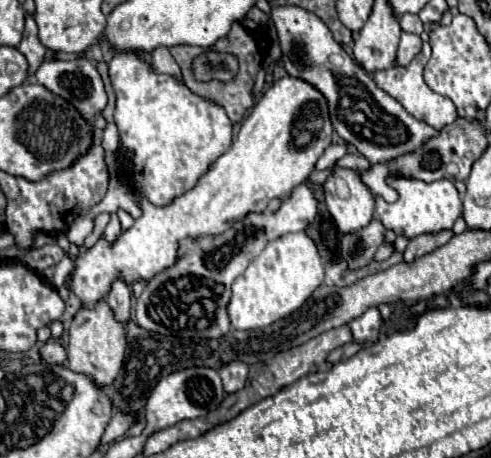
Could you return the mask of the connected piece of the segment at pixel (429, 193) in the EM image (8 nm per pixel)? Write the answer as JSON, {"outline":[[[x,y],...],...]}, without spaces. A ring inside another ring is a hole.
{"outline":[[[389,176],[387,184],[397,190],[399,198],[397,202],[389,204],[381,196],[375,196],[375,216],[385,224],[387,230],[393,230],[395,234],[403,234],[407,238],[415,238],[419,234],[431,234],[441,232],[447,228],[453,228],[455,220],[461,216],[463,204],[459,198],[457,188],[451,180],[437,180],[437,182],[423,182],[423,180],[411,180],[405,176]]]}

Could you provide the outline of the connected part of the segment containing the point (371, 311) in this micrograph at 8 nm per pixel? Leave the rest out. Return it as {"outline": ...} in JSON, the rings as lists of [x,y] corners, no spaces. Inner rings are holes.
{"outline":[[[371,306],[359,318],[351,320],[349,328],[351,328],[353,338],[357,342],[361,342],[361,344],[373,344],[373,342],[377,342],[381,324],[383,324],[383,318],[381,318],[377,306]]]}

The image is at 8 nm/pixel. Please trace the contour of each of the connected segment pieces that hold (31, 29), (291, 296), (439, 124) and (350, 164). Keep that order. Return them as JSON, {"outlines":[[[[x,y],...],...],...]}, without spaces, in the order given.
{"outlines":[[[[27,16],[27,20],[25,20],[25,32],[23,32],[19,52],[27,58],[27,62],[29,62],[29,78],[33,78],[39,64],[45,60],[45,52],[47,52],[47,48],[43,48],[43,44],[39,44],[37,24],[35,24],[33,16]]],[[[305,232],[287,234],[279,240],[273,240],[233,284],[233,296],[227,306],[231,326],[237,330],[255,330],[269,326],[283,316],[299,310],[303,302],[313,294],[313,290],[321,284],[323,262],[315,248],[315,242]]],[[[425,42],[423,48],[421,48],[421,52],[407,66],[395,66],[395,68],[387,68],[383,72],[375,72],[373,80],[377,82],[377,86],[383,92],[387,92],[391,98],[395,98],[411,116],[415,116],[417,120],[423,120],[423,122],[431,124],[433,128],[443,128],[443,126],[455,122],[457,112],[455,112],[455,104],[451,104],[451,100],[447,100],[445,96],[433,92],[425,84],[425,80],[423,80],[423,68],[425,68],[429,56],[431,56],[431,46],[429,46],[429,42]]],[[[346,154],[344,157],[339,159],[336,164],[344,168],[353,168],[368,170],[371,168],[371,162],[363,156],[356,156],[352,154]]]]}

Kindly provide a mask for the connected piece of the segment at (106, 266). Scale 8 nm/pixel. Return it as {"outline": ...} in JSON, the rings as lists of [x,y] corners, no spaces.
{"outline":[[[285,76],[279,78],[269,86],[269,90],[261,96],[261,100],[253,106],[251,114],[243,122],[237,140],[231,144],[231,148],[219,156],[211,170],[201,176],[197,186],[189,190],[187,194],[175,198],[169,206],[153,206],[147,200],[141,200],[143,216],[135,220],[135,226],[127,232],[121,232],[119,240],[115,244],[109,244],[105,238],[99,238],[99,242],[91,248],[79,254],[75,260],[75,272],[71,290],[75,296],[79,296],[83,306],[93,306],[97,300],[105,298],[109,292],[109,286],[115,278],[125,278],[127,284],[133,284],[137,278],[143,278],[149,282],[155,274],[159,274],[163,268],[169,268],[177,260],[177,242],[187,236],[203,236],[203,234],[221,234],[225,232],[233,222],[243,220],[249,212],[263,212],[271,198],[287,198],[291,190],[305,182],[305,178],[313,172],[317,158],[323,154],[323,150],[331,144],[333,126],[329,120],[329,108],[325,96],[305,80]]]}

